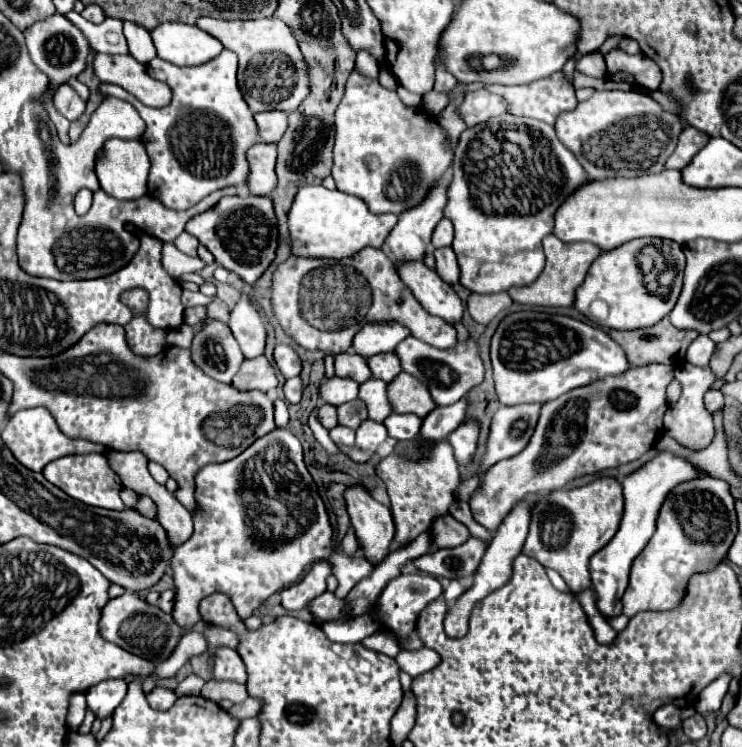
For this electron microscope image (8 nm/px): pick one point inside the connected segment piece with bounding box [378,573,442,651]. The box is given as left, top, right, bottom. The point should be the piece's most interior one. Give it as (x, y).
(400, 604)

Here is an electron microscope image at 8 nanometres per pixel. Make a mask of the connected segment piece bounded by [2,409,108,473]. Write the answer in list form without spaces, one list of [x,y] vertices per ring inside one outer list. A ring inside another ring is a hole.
[[[24,409],[13,414],[8,421],[5,421],[2,427],[2,439],[6,443],[6,447],[14,453],[14,457],[28,469],[32,471],[42,471],[46,467],[46,463],[60,459],[64,455],[74,455],[74,453],[94,453],[94,451],[106,451],[108,447],[104,447],[102,443],[92,443],[88,439],[72,439],[66,437],[54,417],[50,415],[48,409]]]

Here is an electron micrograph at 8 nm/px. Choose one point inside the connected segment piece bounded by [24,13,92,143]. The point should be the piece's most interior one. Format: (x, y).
(57, 47)

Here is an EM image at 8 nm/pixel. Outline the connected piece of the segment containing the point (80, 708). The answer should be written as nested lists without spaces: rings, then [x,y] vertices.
[[[74,695],[72,703],[70,703],[70,711],[68,711],[68,727],[70,731],[76,731],[80,727],[80,723],[84,721],[86,715],[86,697],[84,695]]]

